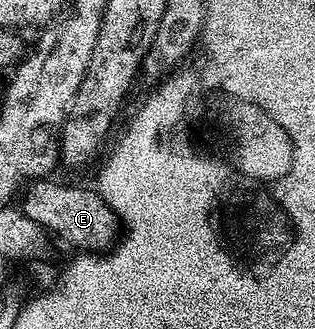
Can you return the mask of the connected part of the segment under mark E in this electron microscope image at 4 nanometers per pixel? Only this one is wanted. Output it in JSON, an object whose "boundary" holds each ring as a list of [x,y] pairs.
{"boundary":[[[49,177],[32,180],[24,188],[23,198],[19,203],[20,210],[24,211],[27,217],[31,217],[31,221],[44,227],[46,232],[53,234],[54,231],[63,242],[77,247],[73,249],[78,252],[108,251],[119,238],[117,214],[101,200],[96,190],[89,188],[88,191],[85,187],[60,187],[51,180]]]}

